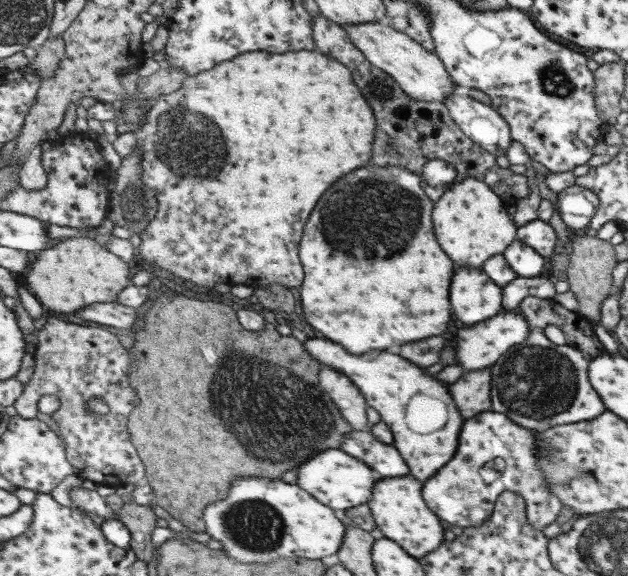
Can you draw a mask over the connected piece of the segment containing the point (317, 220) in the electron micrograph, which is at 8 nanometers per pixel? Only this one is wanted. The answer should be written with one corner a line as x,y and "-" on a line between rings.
361,167
343,179
339,179
331,189
325,199
317,205
317,211
313,211
313,219
309,219
305,227
305,239
301,243
301,261
305,263
305,287
301,287
300,295
302,307
305,311
307,323
311,323
315,329
319,329
325,337
333,339
335,343
341,343
349,353
353,355
363,355
373,349
387,351
391,347
409,343
409,341
419,341
427,339
433,335
441,335
447,331
447,325
453,319
453,309
451,309
451,299
449,299
449,289
451,289
451,279
455,275
455,263
451,257
441,249
437,237
435,237
435,225
433,225
433,201
427,197
427,193
421,187
421,177
412,171
407,171
405,167

